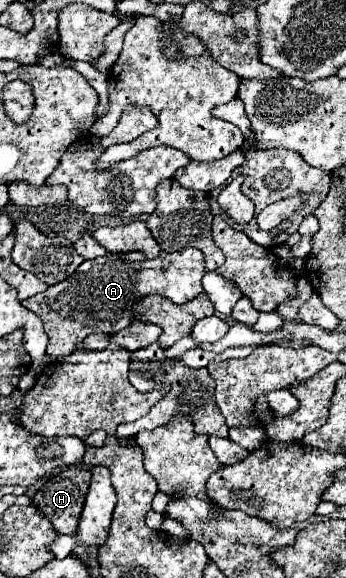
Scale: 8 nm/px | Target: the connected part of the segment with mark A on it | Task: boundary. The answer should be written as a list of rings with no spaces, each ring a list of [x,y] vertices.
[[[187,248],[173,254],[163,254],[147,260],[141,252],[105,254],[95,260],[85,260],[67,280],[49,286],[45,292],[23,300],[35,312],[49,336],[47,354],[53,360],[69,356],[85,336],[93,332],[115,334],[133,322],[133,304],[149,294],[161,294],[175,304],[185,304],[203,292],[201,278],[205,276],[205,260],[201,250]]]

